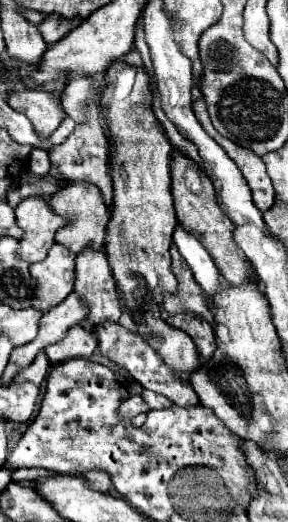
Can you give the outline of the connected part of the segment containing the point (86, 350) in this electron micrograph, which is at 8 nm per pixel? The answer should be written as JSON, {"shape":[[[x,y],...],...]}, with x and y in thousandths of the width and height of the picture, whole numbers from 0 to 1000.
{"shape":[[[267,623],[267,626],[247,626],[247,634],[233,634],[226,649],[170,661],[156,669],[156,676],[184,695],[219,695],[219,692],[260,688],[260,684],[302,688],[323,680],[330,665],[337,665],[337,649],[323,646],[323,638],[309,638],[309,634],[295,634],[295,626]]]}

